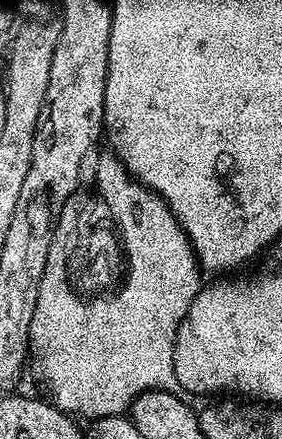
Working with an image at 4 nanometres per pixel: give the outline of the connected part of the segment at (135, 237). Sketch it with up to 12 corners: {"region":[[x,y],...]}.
{"region":[[101,159],[126,290],[78,302],[55,229],[30,329],[49,401],[85,420],[179,393],[200,289],[166,201]]}

